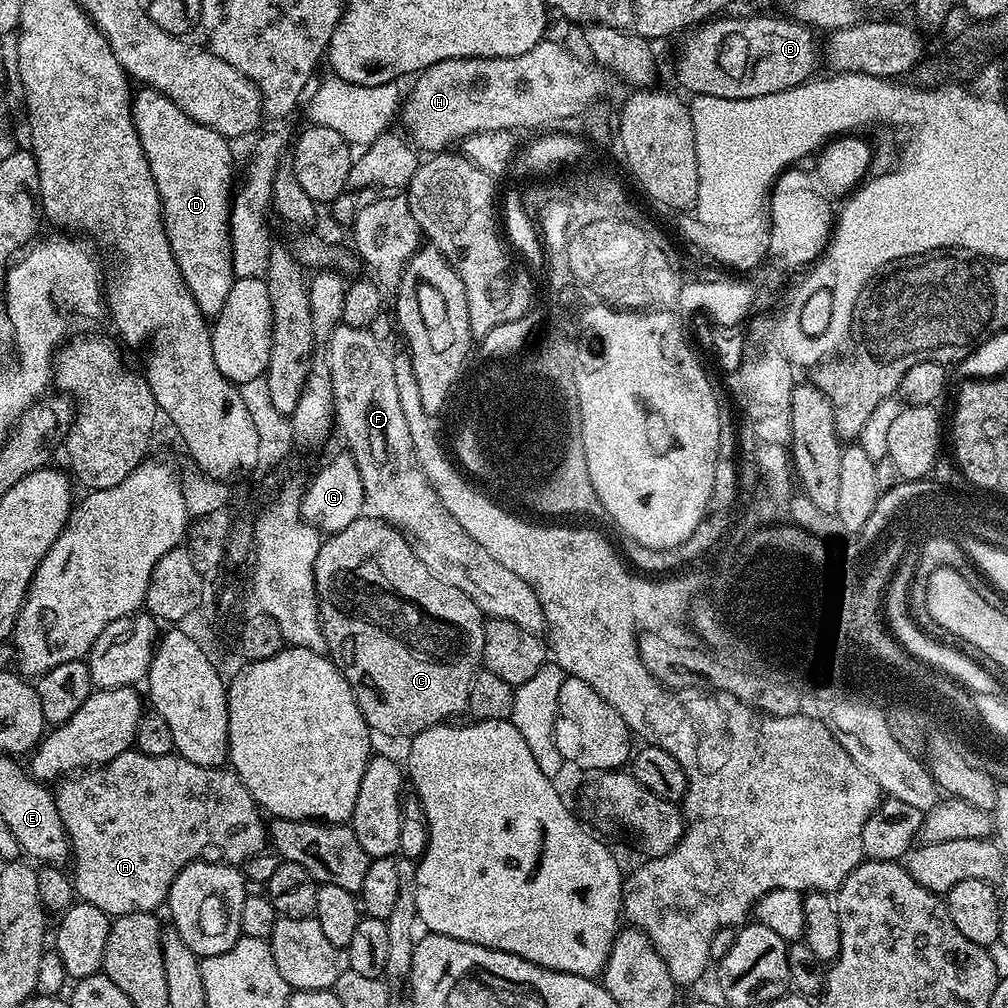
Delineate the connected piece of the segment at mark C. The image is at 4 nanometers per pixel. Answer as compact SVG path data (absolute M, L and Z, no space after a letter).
M364 514L359 520L350 522L346 530L331 533L321 543L318 550L318 558L314 562L314 582L316 583L316 596L320 600L320 625L322 634L326 638L327 655L340 673L348 679L348 684L353 694L356 695L356 701L364 715L364 721L373 733L381 732L384 736L411 738L417 736L422 730L433 728L435 724L445 723L452 718L448 716L456 716L460 711L463 713L467 709L472 681L476 679L477 672L482 668L486 617L470 597L462 594L462 590L442 582L424 565L417 549L410 543L409 537L405 536L399 528L392 527L385 520L377 520L371 514Z

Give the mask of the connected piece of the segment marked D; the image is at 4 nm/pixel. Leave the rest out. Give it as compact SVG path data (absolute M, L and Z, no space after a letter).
M144 86L139 90L141 92L137 91L132 98L132 121L142 142L144 157L148 159L154 186L160 195L164 233L170 242L170 250L174 250L178 270L182 270L182 278L192 292L192 297L196 299L205 316L214 318L220 313L222 306L226 306L226 294L230 294L230 286L234 279L229 228L234 195L231 148L233 145L218 130L190 118L190 115L184 113L174 101L157 89Z

